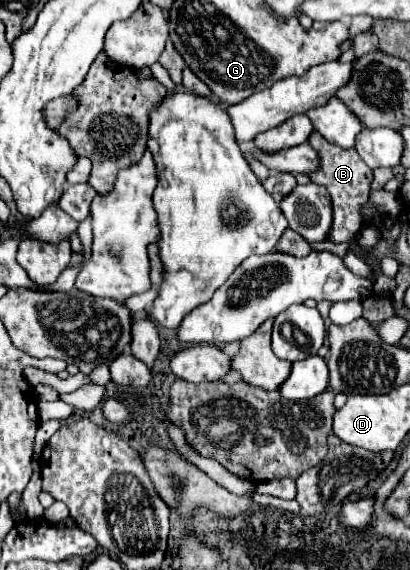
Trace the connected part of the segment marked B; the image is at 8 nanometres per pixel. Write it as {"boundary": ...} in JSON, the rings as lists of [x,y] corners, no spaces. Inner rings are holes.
{"boundary":[[[316,131],[310,135],[308,143],[314,145],[314,149],[320,155],[320,169],[310,179],[316,185],[324,185],[332,197],[334,225],[332,225],[328,241],[332,241],[332,243],[354,241],[358,237],[358,231],[362,229],[362,207],[369,200],[373,180],[372,170],[361,159],[357,151],[342,149],[342,147],[331,144],[322,135],[318,135]]]}

